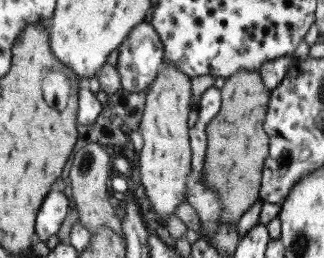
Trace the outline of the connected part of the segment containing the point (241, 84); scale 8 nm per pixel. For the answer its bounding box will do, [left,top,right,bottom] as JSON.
[204,70,270,226]

